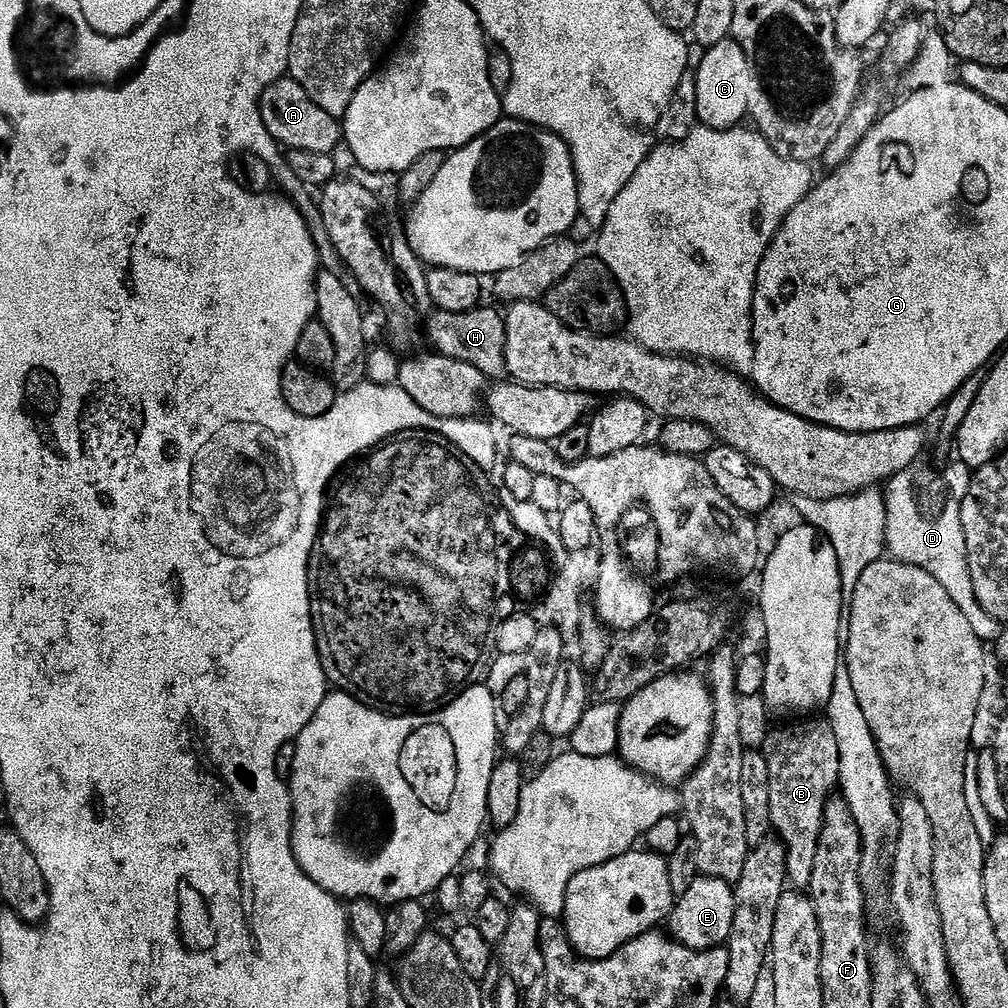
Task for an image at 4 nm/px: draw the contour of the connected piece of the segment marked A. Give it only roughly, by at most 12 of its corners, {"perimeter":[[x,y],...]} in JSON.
{"perimeter":[[297,80],[264,91],[260,113],[285,149],[335,153],[341,121]]}

